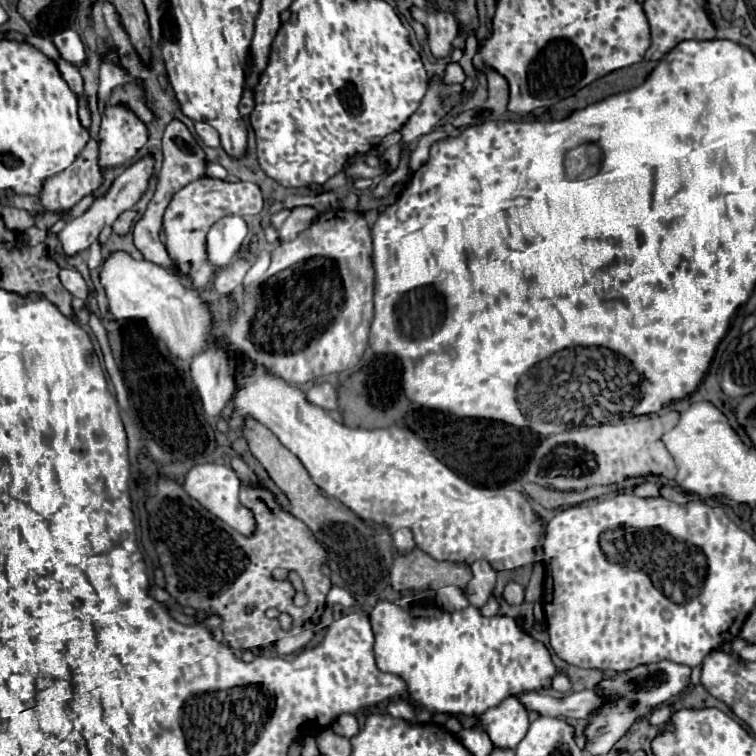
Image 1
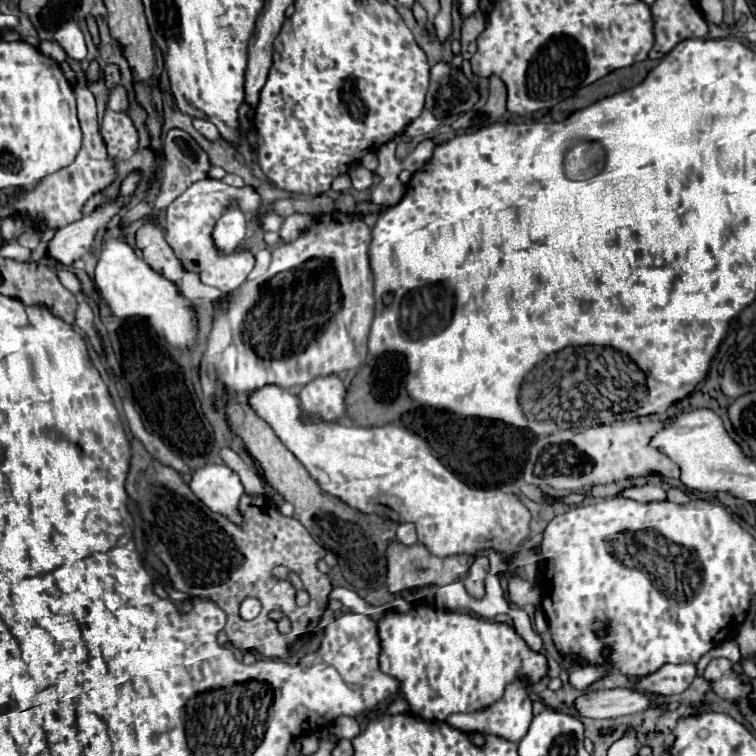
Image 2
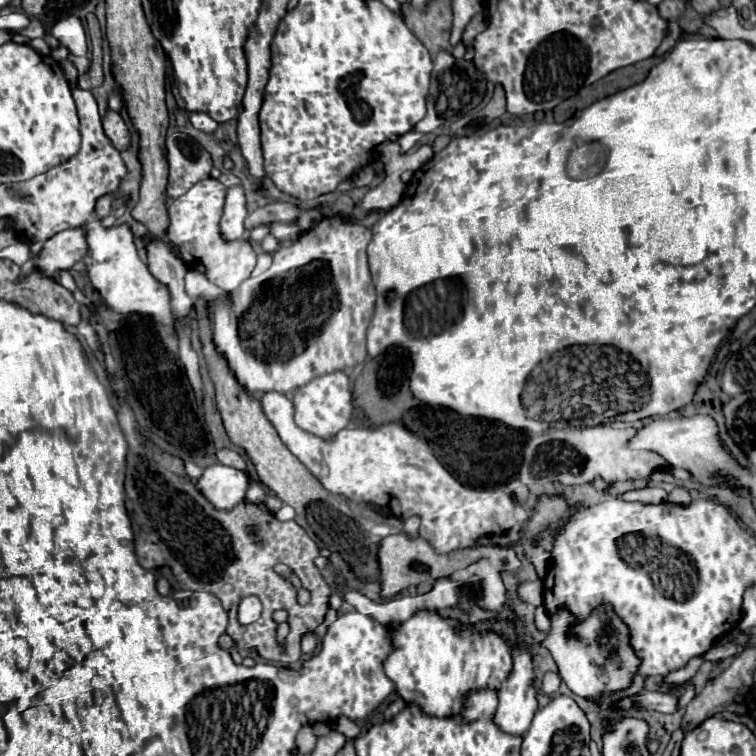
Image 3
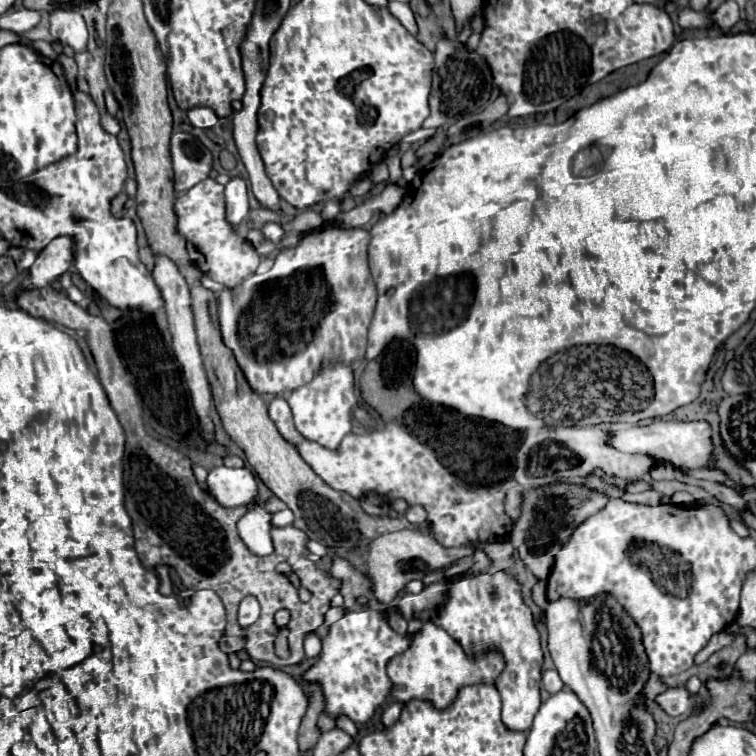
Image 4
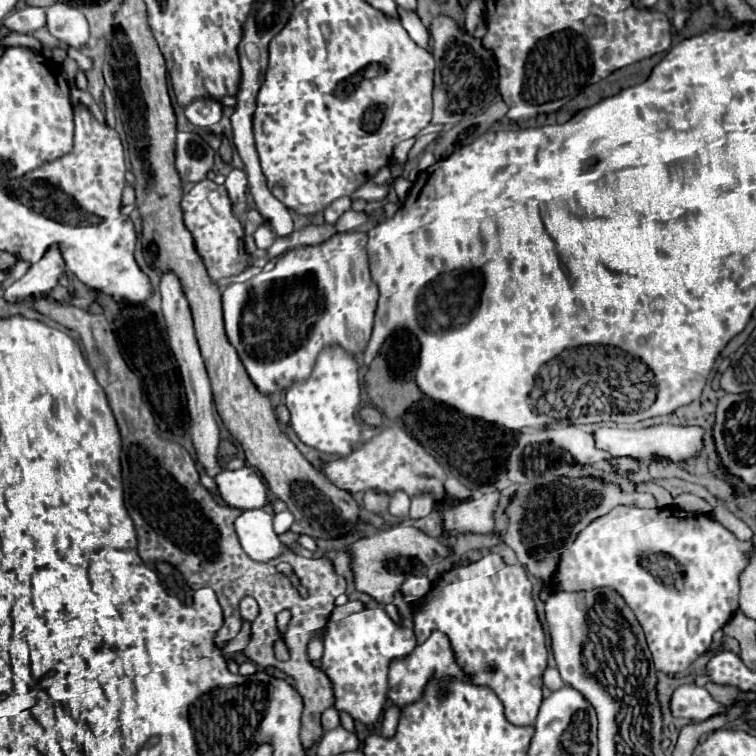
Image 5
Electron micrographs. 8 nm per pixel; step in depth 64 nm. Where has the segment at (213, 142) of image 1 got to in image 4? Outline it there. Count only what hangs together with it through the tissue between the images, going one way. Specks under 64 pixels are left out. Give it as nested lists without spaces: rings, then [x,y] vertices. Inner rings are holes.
[[[196,106],[196,108],[190,108],[188,110],[188,120],[192,126],[196,128],[212,128],[218,124],[218,116],[212,108],[206,108],[206,106]]]

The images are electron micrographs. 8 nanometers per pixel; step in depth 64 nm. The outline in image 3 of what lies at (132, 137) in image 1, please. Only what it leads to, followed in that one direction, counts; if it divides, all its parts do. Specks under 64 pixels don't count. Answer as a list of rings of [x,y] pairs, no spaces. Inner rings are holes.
[[[106,112],[106,116],[102,118],[102,126],[104,126],[104,132],[106,136],[114,142],[114,146],[118,150],[124,150],[128,146],[128,126],[124,124],[122,116],[118,112]]]

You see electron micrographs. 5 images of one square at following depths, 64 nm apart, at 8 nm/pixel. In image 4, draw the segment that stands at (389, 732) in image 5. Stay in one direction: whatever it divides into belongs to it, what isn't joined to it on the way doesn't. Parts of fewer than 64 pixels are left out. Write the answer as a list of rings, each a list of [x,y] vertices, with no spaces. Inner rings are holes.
[[[392,702],[392,704],[384,710],[384,714],[382,714],[382,724],[384,724],[386,728],[390,728],[390,726],[398,720],[400,710],[402,710],[402,704],[400,704],[400,702]]]

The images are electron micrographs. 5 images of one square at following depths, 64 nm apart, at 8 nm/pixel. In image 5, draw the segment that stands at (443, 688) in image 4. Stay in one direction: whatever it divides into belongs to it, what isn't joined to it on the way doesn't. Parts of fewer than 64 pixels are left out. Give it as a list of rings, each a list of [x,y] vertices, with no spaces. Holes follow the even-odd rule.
[[[432,632],[430,638],[416,646],[406,658],[402,660],[394,660],[390,664],[390,670],[388,670],[388,684],[390,684],[390,692],[388,692],[388,698],[392,700],[394,706],[398,706],[400,710],[408,704],[414,704],[416,700],[420,700],[422,692],[424,692],[424,686],[426,682],[436,676],[436,678],[444,678],[444,676],[452,676],[452,678],[460,678],[460,680],[468,680],[464,676],[464,672],[460,670],[460,666],[456,664],[454,660],[454,654],[450,650],[450,642],[448,638],[442,634],[442,632]]]

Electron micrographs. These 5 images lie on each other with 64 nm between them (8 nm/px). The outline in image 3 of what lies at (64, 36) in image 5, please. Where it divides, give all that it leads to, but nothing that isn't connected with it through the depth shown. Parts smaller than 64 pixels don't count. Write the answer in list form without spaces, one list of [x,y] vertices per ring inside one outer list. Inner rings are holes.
[[[60,16],[52,26],[52,36],[74,56],[86,54],[86,30],[78,16]]]

